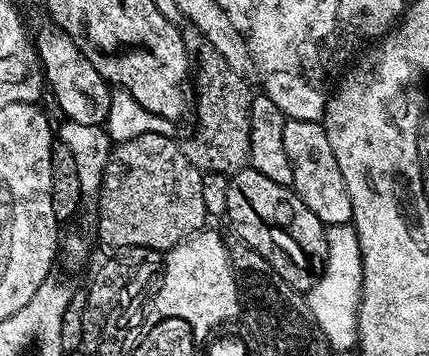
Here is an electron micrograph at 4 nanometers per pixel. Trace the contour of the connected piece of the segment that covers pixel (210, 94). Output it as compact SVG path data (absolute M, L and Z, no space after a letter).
M196 29L184 30L183 40L188 52L193 53L197 60L197 70L193 75L193 91L194 94L196 91L199 96L196 99L194 96L193 99L193 115L199 118L199 128L195 131L195 140L192 143L184 142L182 149L185 157L204 174L221 173L232 177L251 164L251 110L256 92L251 91L250 85L247 84L248 76L237 73L237 69L233 69L233 65L229 65L229 61L225 61L225 57L217 53L217 49L203 36L202 32Z

